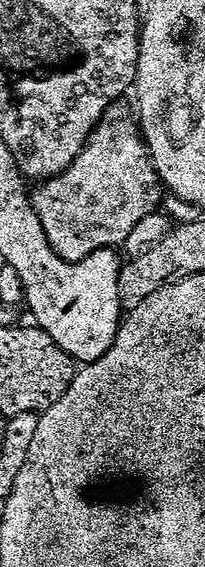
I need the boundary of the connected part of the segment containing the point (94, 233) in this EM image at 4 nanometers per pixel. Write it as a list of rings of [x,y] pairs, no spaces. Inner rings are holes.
[[[108,107],[76,160],[64,172],[39,181],[30,194],[48,242],[66,262],[79,262],[97,250],[118,248],[164,195],[145,141],[126,127],[126,114],[120,107]]]

